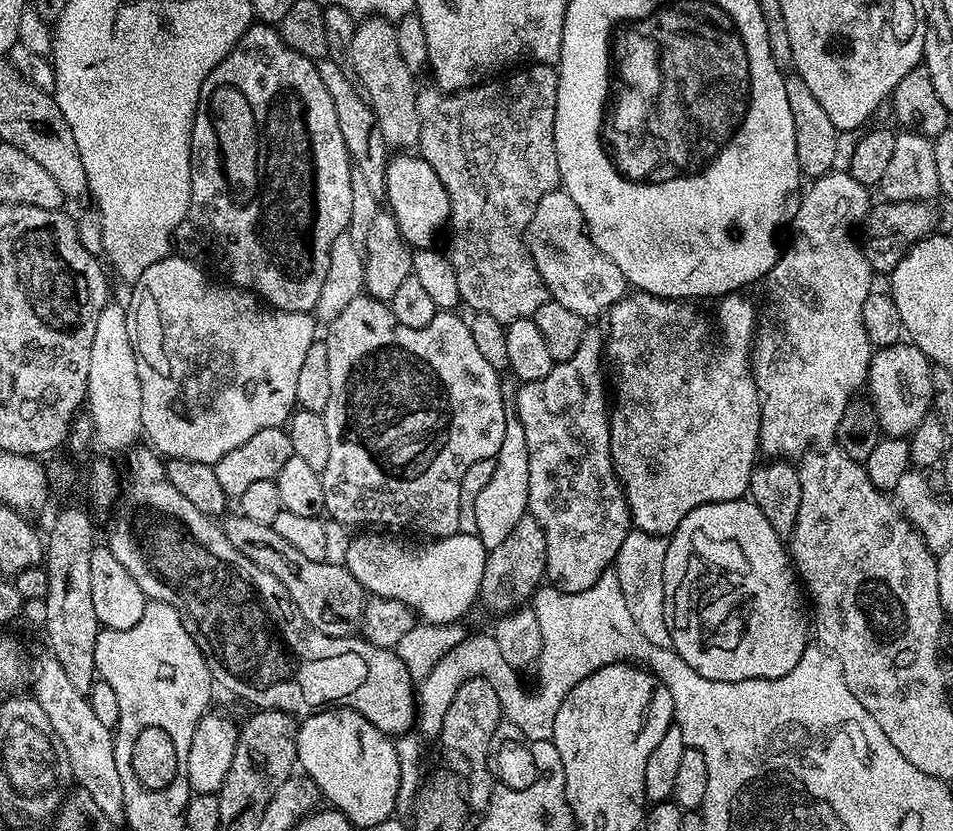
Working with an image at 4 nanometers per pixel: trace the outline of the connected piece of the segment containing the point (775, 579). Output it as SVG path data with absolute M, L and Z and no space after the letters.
M741 498L698 506L690 510L690 514L686 514L686 518L682 518L680 525L672 531L668 540L664 567L666 622L670 630L672 647L684 659L686 666L698 670L702 678L714 678L714 682L742 682L743 680L773 680L790 674L790 670L798 666L798 658L802 658L802 654L810 646L810 616L809 613L808 616L804 613L804 604L806 608L806 596L802 591L801 581L794 578L794 565L785 541L776 533L774 526L766 522L766 514L762 514L762 510L758 510L758 506L752 503L751 499Z

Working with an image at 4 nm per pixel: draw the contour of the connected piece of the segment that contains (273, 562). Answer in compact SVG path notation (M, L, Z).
M233 514L228 521L223 521L222 527L234 550L246 554L250 562L274 574L274 578L286 586L290 598L310 626L327 636L351 636L359 629L366 593L347 566L313 562L294 550L294 546L282 539L271 524L254 522L239 514Z

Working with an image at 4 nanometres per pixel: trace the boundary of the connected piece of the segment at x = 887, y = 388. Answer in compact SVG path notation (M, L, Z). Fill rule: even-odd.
M912 342L877 349L868 367L866 390L879 418L881 431L887 436L909 437L925 419L932 407L933 365L929 357Z

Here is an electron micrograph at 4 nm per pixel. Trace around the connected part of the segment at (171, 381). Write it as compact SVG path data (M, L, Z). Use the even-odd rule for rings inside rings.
M170 254L154 266L146 266L140 277L131 285L132 297L126 300L128 329L130 342L134 346L134 358L138 362L138 382L142 386L142 426L143 435L148 436L147 443L161 457L174 460L193 460L203 464L215 465L222 454L230 454L230 450L242 446L258 430L279 428L287 425L294 409L297 407L296 391L298 390L298 373L302 362L306 359L306 350L317 339L317 321L306 312L283 312L281 308L265 306L253 293L235 287L227 282L215 284L196 264L195 259L184 254Z

